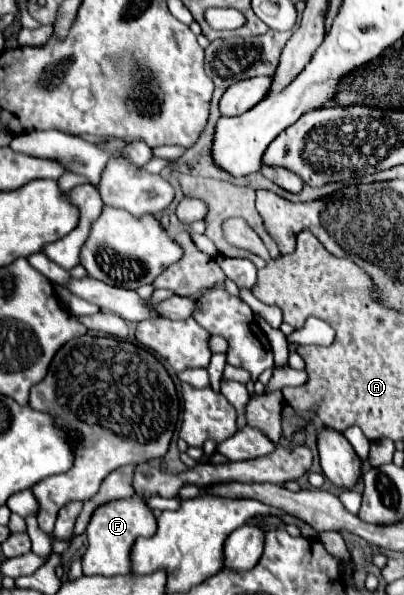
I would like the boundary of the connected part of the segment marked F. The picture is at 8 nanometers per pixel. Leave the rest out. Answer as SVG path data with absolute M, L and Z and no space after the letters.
M129 497L121 501L111 501L99 511L93 513L91 523L87 527L87 539L89 547L85 555L81 557L83 565L83 575L103 575L103 577L113 577L113 575L127 575L131 573L131 547L137 537L151 537L157 529L157 521L151 513L151 509L143 503L143 497Z

